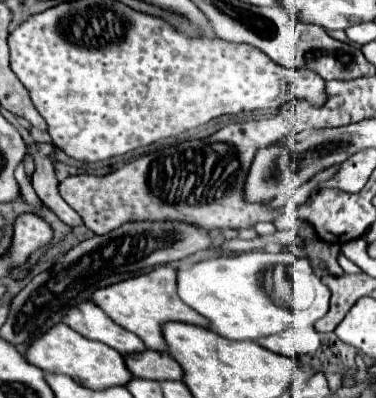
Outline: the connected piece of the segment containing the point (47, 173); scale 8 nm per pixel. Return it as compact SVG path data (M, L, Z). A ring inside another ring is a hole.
M34 146L30 152L36 162L36 168L34 168L34 174L30 180L32 180L32 186L38 194L38 198L44 202L46 208L50 208L68 226L72 226L72 228L82 226L82 218L58 194L58 180L56 180L50 156L42 156L38 152L38 146Z

